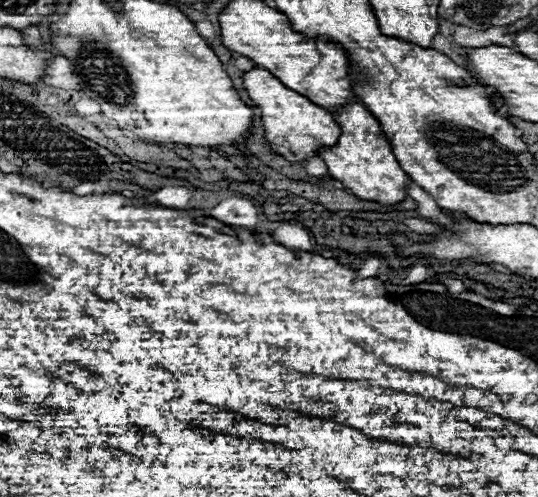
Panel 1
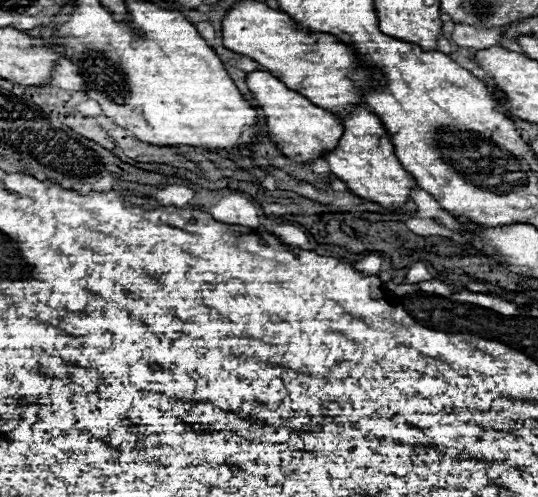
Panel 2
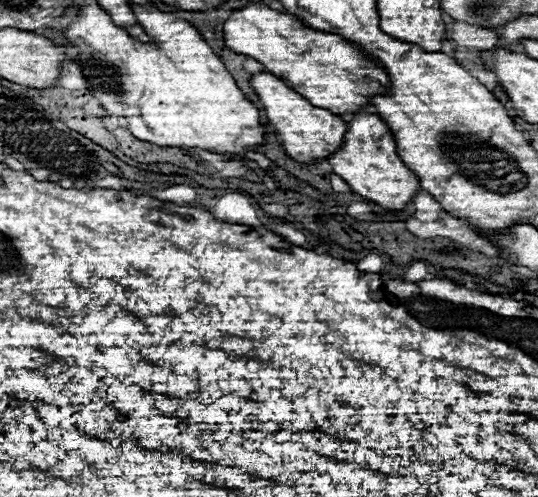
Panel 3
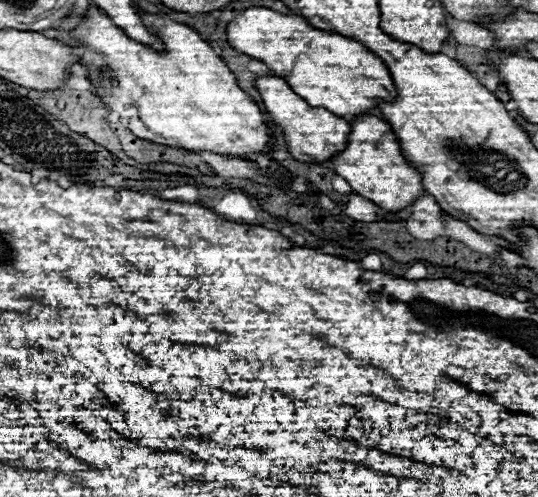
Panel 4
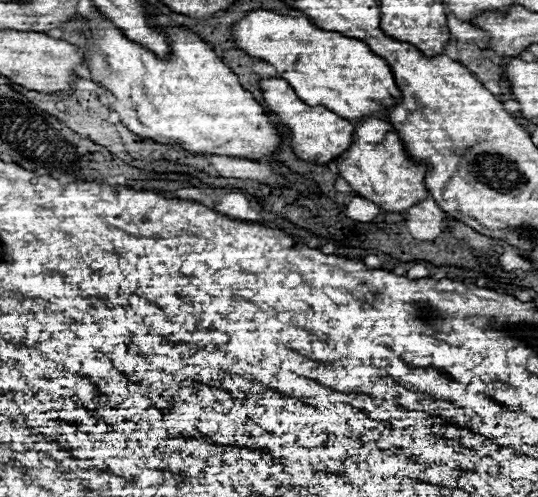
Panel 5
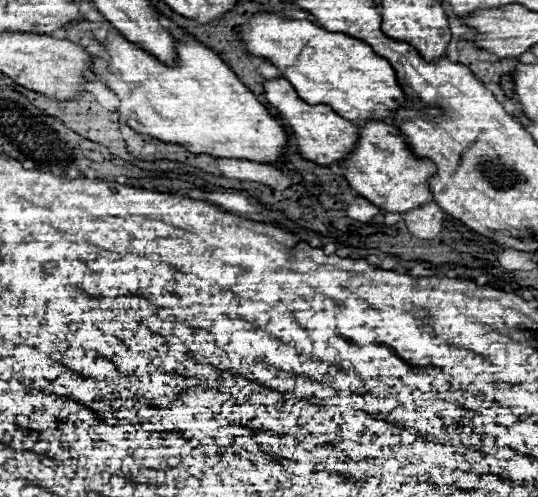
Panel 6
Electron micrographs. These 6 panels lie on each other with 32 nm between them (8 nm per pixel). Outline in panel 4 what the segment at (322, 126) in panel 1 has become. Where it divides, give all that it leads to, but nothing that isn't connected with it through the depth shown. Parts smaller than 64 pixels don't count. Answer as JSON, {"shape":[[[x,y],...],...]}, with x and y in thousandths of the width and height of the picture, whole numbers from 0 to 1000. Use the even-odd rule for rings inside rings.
{"shape":[[[480,153],[472,161],[472,173],[487,193],[487,209],[494,213],[494,225],[506,249],[524,270],[524,278],[532,282],[535,306],[550,322],[591,330],[591,326],[613,322],[613,314],[643,298],[651,249],[639,237],[610,225],[606,217],[584,217],[569,209],[569,201],[550,193],[550,185],[543,185],[543,177],[517,153]]]}

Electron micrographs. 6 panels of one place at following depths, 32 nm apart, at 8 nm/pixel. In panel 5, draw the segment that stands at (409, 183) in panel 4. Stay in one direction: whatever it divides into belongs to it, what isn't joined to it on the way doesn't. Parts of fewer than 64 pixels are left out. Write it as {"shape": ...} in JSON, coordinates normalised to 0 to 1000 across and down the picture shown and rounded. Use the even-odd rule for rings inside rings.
{"shape":[[[673,237],[662,249],[662,266],[654,270],[654,294],[621,326],[632,354],[654,374],[662,390],[695,406],[717,427],[751,427],[799,394],[788,374],[788,330],[773,330],[755,314],[736,262],[729,266],[729,254],[706,237]]]}

